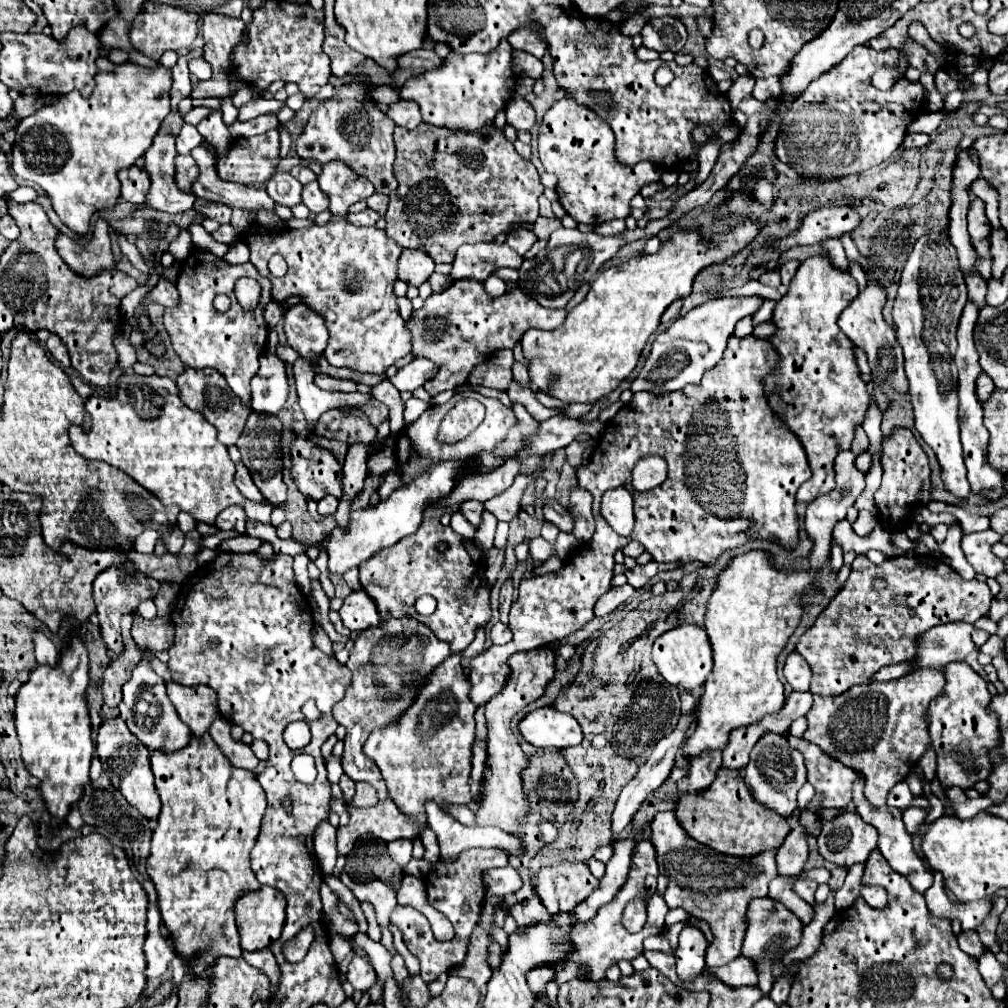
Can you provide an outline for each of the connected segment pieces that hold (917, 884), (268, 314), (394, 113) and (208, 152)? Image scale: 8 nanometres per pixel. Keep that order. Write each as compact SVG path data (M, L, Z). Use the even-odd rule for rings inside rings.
M855 785L853 787L853 803L855 803L857 813L861 815L861 819L871 823L879 831L879 851L887 859L891 869L901 873L913 885L913 889L917 889L919 893L925 893L925 889L929 889L929 885L933 885L933 873L925 867L923 859L915 853L913 839L911 839L911 835L907 833L907 829L905 829L905 825L901 821L901 811L897 807L889 807L889 805L873 807L867 801L867 797L863 795L863 785Z
M272 300L269 302L264 311L264 317L269 328L275 327L279 321L283 318L282 316L286 313L283 305L280 302Z
M399 99L397 103L391 103L387 109L387 115L393 121L403 121L405 129L413 129L421 123L421 113L419 113L419 105L415 101L403 101Z
M199 145L197 149L191 151L193 159L197 161L199 169L201 169L201 175L197 177L197 181L193 183L193 193L197 197L203 197L203 199L209 199L213 203L223 203L227 207L233 209L233 217L231 217L231 225L235 227L237 233L243 233L247 227L249 227L249 215L251 213L257 213L259 209L267 209L267 211L273 211L275 205L273 205L273 199L269 197L265 189L257 189L257 187L251 187L251 185L237 185L237 183L229 183L229 181L221 181L217 177L217 171L213 169L213 157L215 157L215 149L209 147L209 145Z

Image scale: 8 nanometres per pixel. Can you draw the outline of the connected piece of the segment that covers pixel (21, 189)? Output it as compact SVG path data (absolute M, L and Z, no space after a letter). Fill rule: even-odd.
M19 185L11 195L9 195L13 201L17 203L25 203L25 201L35 201L37 199L37 191L29 185Z

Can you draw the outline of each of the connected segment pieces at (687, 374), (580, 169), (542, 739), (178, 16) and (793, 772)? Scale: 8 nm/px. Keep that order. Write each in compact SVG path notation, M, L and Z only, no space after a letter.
M761 297L711 299L699 307L693 307L683 317L677 317L673 325L655 339L639 377L631 381L631 391L649 391L661 395L683 389L687 383L699 383L703 373L721 361L735 323L745 315L753 315L761 301Z
M545 113L545 119L539 127L539 159L545 167L547 173L555 173L559 183L557 183L557 193L559 193L559 203L563 205L563 209L577 221L577 223L587 223L587 225L597 225L597 223L603 223L603 221L609 221L609 219L627 219L631 215L631 199L639 193L639 189L645 185L645 183L651 183L651 181L659 181L661 177L661 169L657 169L653 163L649 161L641 161L637 165L623 165L617 157L615 157L615 135L613 131L609 129L609 125L605 121L601 121L601 117L597 117L595 113Z
M541 707L527 713L517 729L527 743L543 749L565 749L577 745L583 737L579 723L571 715L559 713L553 707Z
M147 1L147 3L143 3L143 7L131 27L133 47L155 61L159 61L159 57L167 49L175 49L175 51L189 49L197 37L197 21L199 21L199 15L185 13L183 9L175 9L171 5L157 5L157 3Z
M765 733L751 751L751 761L743 769L743 779L745 779L753 799L761 801L763 805L777 811L779 815L789 817L797 809L797 791L807 781L803 755L797 749L789 747L785 737L781 737L777 733Z

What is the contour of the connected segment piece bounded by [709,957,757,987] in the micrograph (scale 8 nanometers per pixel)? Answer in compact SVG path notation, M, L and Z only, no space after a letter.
M737 957L735 963L725 965L723 969L709 969L711 973L717 973L721 981L727 981L727 985L739 987L739 985L755 985L757 973L753 973L753 965L745 961L745 957Z

